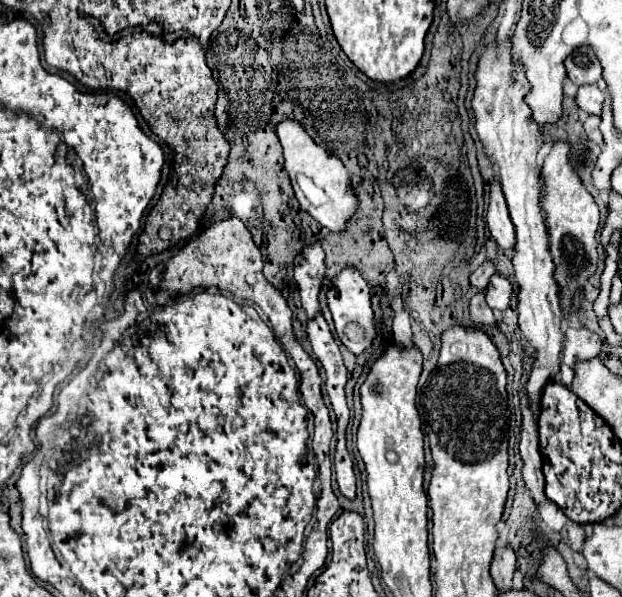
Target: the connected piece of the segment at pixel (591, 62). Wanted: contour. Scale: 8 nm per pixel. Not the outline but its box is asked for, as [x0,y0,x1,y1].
[566,47,602,85]

